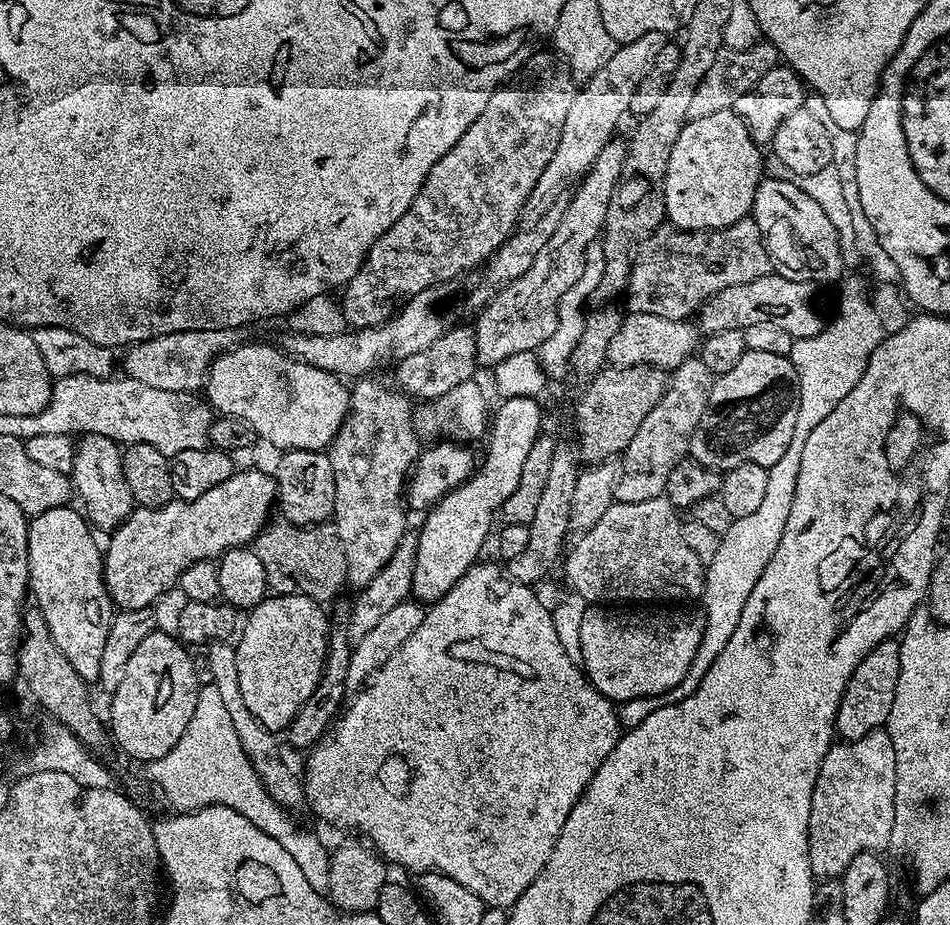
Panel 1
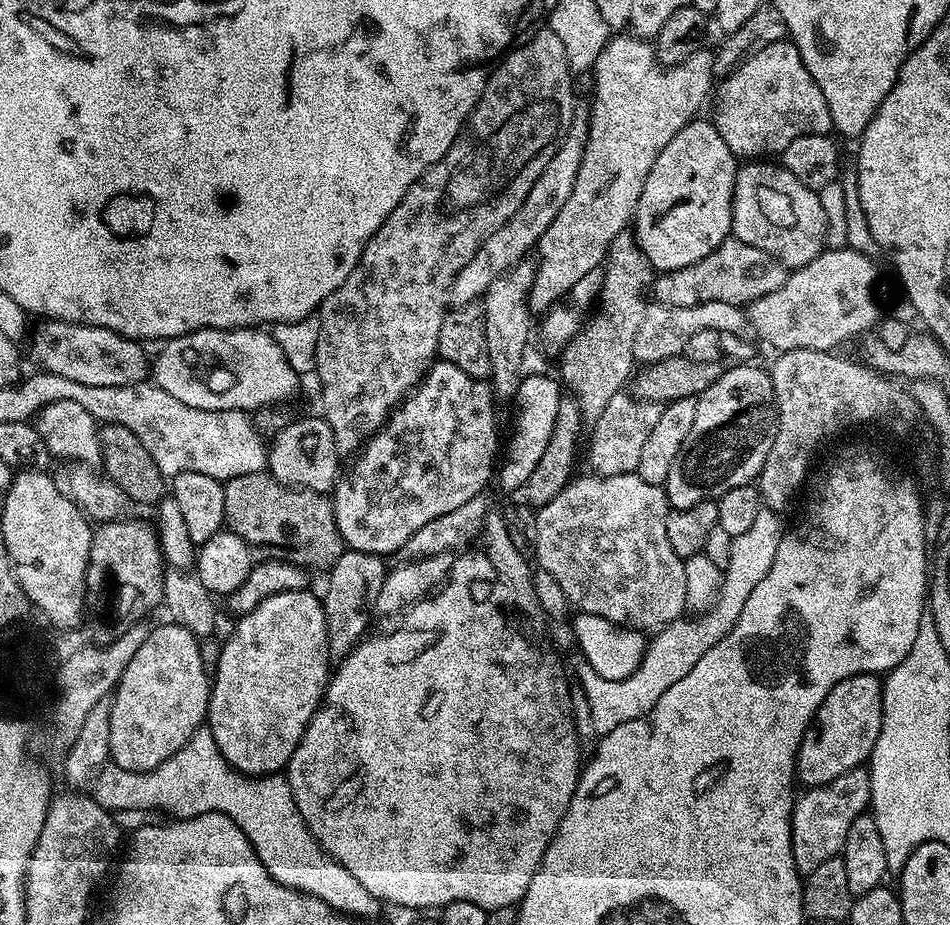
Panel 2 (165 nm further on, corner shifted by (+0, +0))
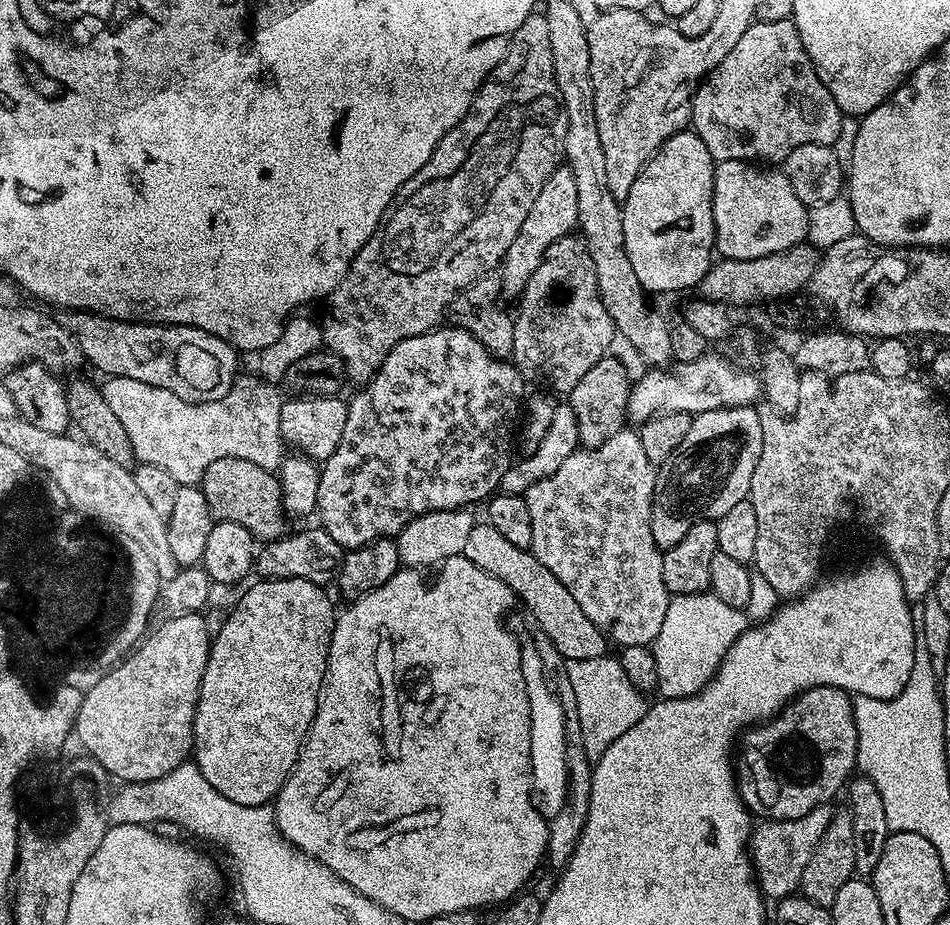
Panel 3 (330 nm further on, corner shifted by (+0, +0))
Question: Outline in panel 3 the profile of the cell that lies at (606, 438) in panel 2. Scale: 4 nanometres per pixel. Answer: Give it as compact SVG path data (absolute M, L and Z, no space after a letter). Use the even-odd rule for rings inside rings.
M705 354L689 364L677 363L671 370L648 370L640 381L637 379L628 399L628 420L641 425L660 412L695 414L719 408L746 408L755 405L761 396L762 380L756 372L736 368L718 354Z

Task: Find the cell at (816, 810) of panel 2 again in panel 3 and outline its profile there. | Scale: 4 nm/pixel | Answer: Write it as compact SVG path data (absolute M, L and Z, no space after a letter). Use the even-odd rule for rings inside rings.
M823 804L810 810L810 814L802 814L802 818L764 820L753 827L750 855L754 879L769 901L779 902L799 889L802 870L806 870L806 862L810 862L822 834L826 834L826 826L830 826L832 813L833 809L828 804Z

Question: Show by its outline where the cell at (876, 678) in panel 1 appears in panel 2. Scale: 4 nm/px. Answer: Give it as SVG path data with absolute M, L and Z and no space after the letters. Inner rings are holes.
M854 674L835 684L830 694L826 694L796 751L796 778L801 785L804 783L805 789L834 782L834 778L867 765L874 742L878 742L878 730L882 728L883 689L879 675Z

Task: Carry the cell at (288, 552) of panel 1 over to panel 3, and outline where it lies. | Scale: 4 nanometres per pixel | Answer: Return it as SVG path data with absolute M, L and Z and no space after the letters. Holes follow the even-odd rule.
M218 458L218 462L210 462L210 466L206 466L206 474L198 487L202 494L206 494L206 504L216 520L238 522L238 526L246 526L252 537L260 542L285 535L286 513L276 472L262 470L262 466L246 462L246 458Z

